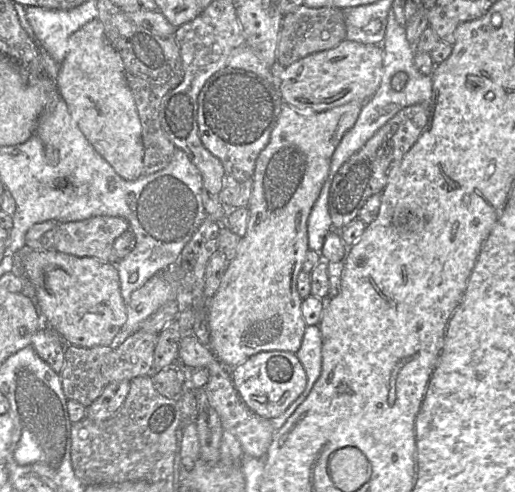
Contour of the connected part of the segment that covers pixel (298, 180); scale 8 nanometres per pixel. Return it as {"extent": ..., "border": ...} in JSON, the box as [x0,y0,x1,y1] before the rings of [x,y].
{"extent":[206,101,363,368],"border":[[[352,101],[323,112],[301,112],[283,102],[280,116],[270,134],[268,143],[262,149],[256,159],[255,169],[252,177],[252,192],[247,206],[248,222],[246,233],[243,237],[241,237],[238,243],[236,256],[228,263],[217,292],[211,299],[206,301],[206,316],[209,332],[208,348],[212,351],[215,357],[224,364],[224,366],[228,366],[230,368],[235,367],[238,364],[244,362],[250,356],[261,351],[283,350],[296,353],[300,348],[306,324],[301,312],[302,298],[297,291],[297,276],[301,271],[305,255],[309,250],[307,233],[308,217],[312,206],[317,200],[322,186],[328,177],[332,155],[343,135],[354,125],[362,105],[363,104],[360,102]]]}

